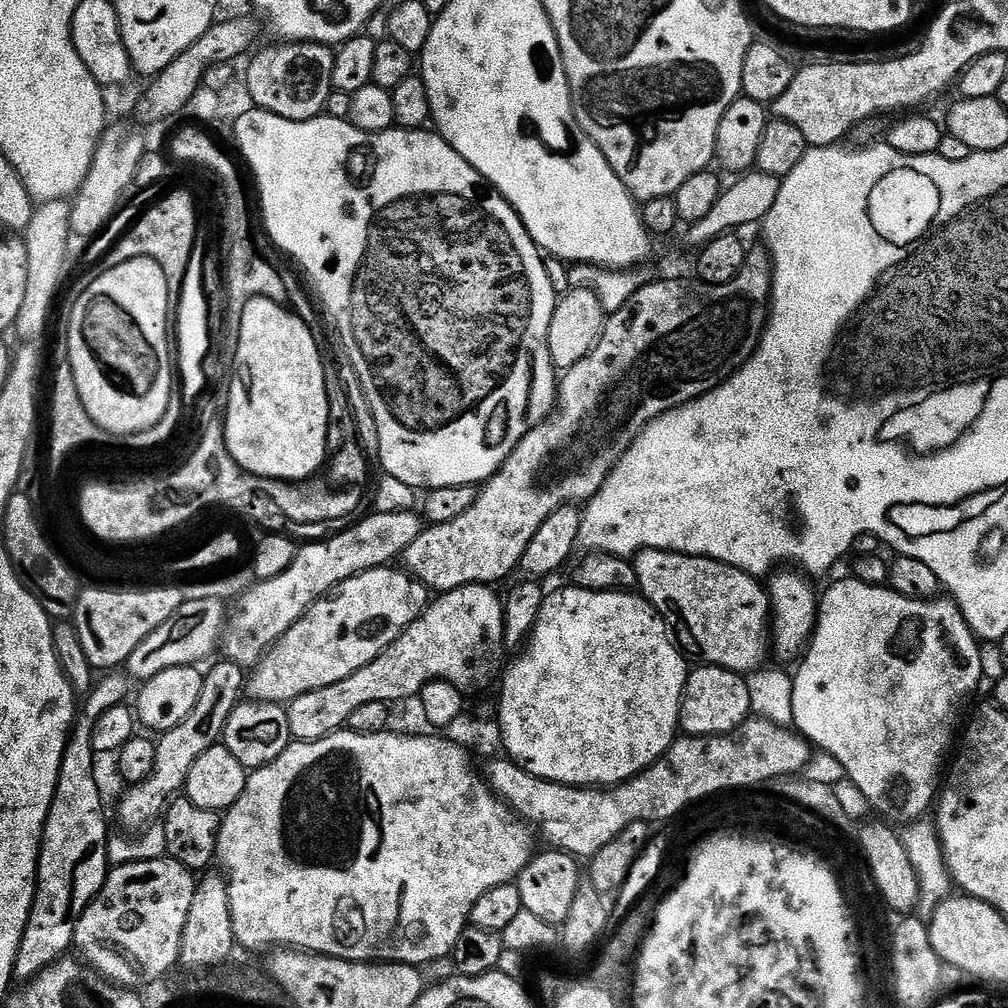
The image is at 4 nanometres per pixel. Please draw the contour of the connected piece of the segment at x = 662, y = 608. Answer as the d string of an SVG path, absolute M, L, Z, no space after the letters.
M648 548L634 557L634 580L638 588L640 584L643 599L659 613L675 643L689 657L697 656L697 661L705 665L737 674L751 674L763 665L760 663L764 660L764 631L770 628L770 601L765 585L757 577L705 556Z

